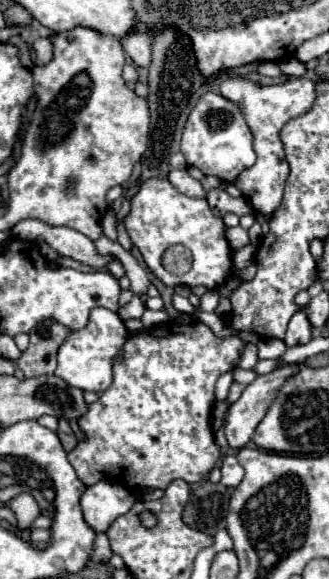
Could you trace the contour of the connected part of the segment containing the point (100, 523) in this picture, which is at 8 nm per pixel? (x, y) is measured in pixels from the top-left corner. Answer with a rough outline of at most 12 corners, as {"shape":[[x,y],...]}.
{"shape":[[109,480],[85,490],[81,508],[95,532],[129,512],[133,492]]}

